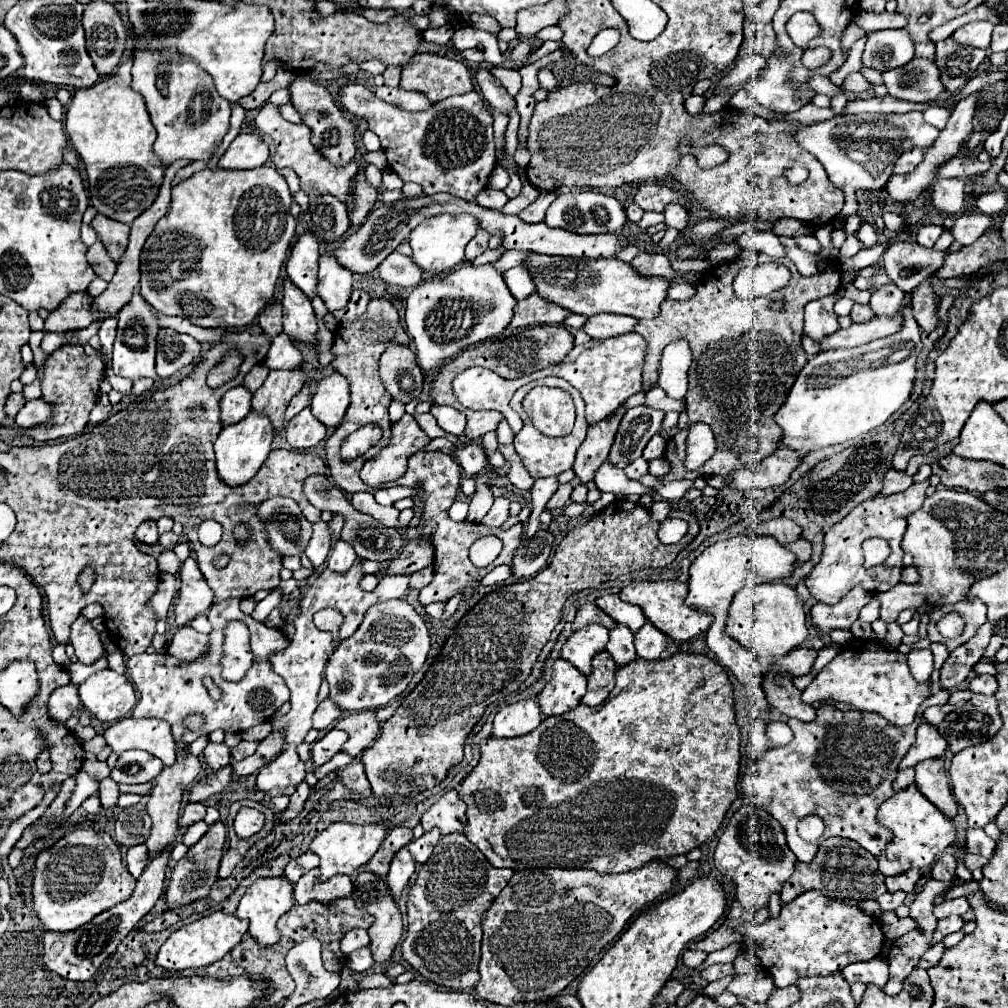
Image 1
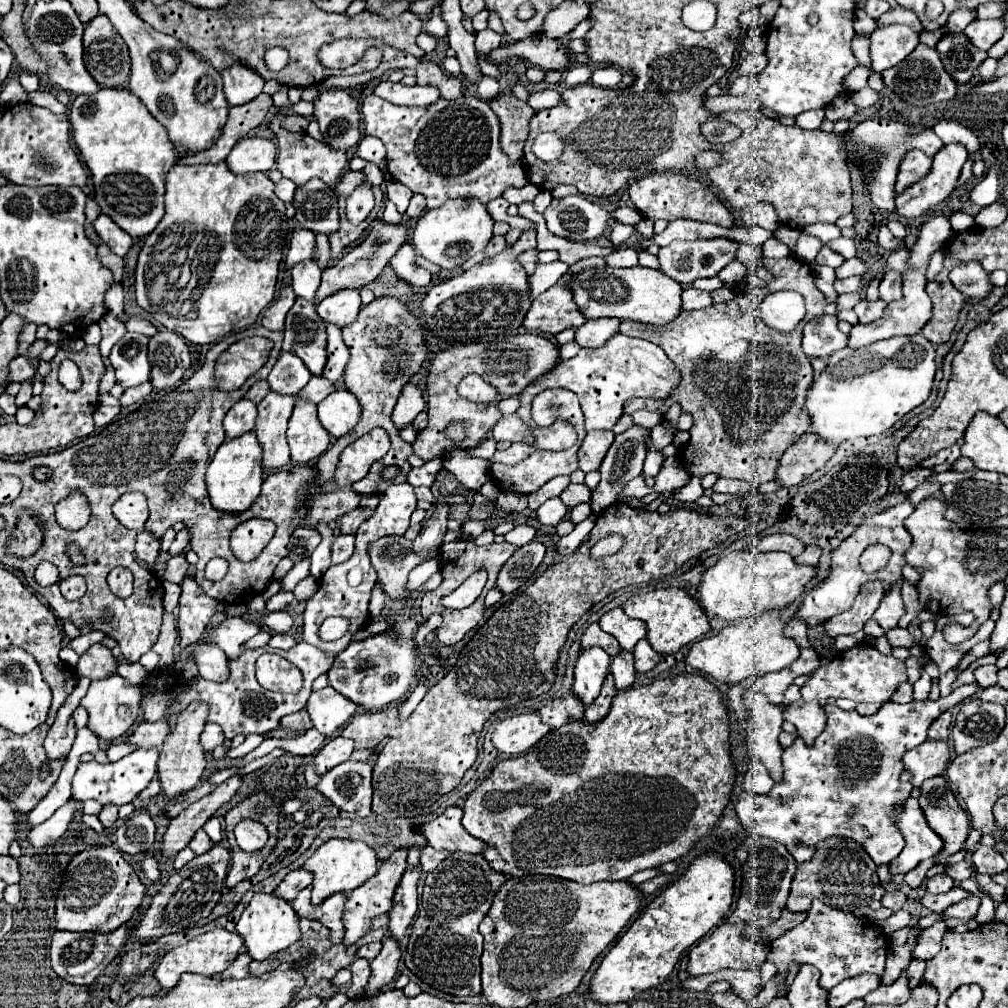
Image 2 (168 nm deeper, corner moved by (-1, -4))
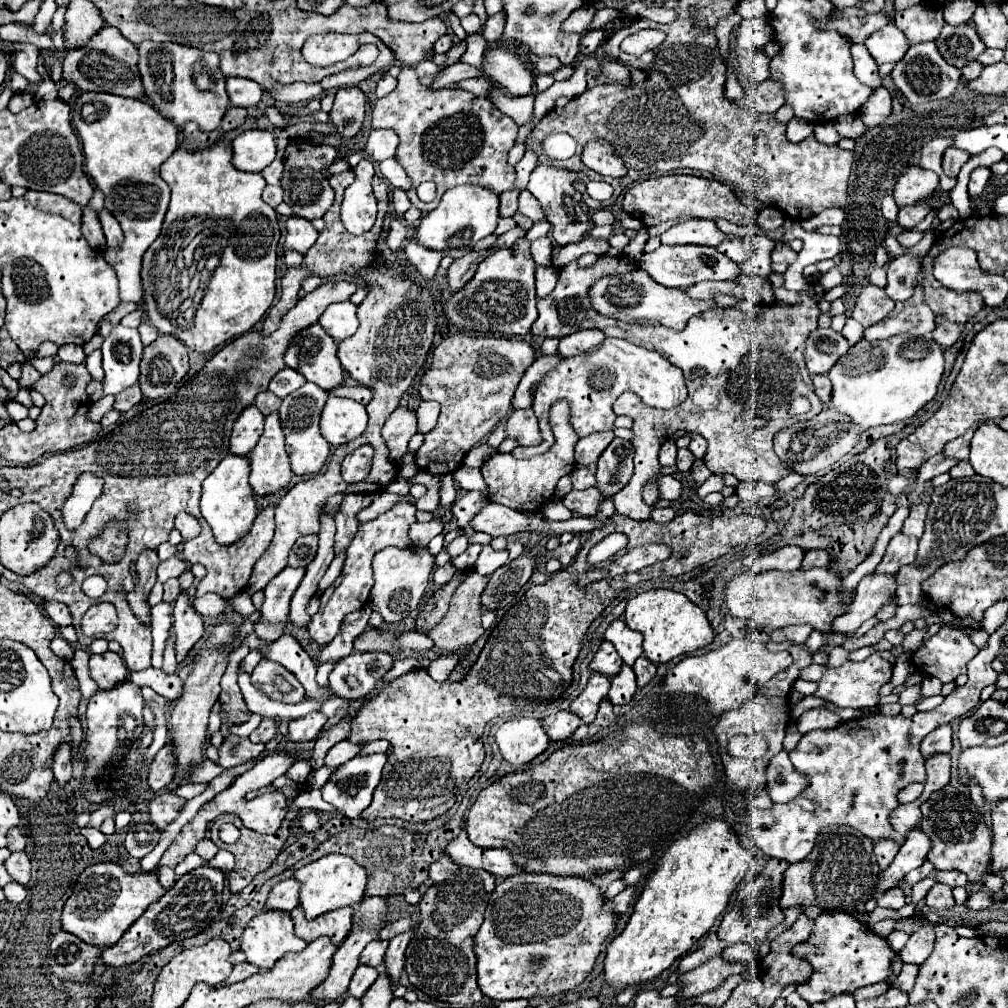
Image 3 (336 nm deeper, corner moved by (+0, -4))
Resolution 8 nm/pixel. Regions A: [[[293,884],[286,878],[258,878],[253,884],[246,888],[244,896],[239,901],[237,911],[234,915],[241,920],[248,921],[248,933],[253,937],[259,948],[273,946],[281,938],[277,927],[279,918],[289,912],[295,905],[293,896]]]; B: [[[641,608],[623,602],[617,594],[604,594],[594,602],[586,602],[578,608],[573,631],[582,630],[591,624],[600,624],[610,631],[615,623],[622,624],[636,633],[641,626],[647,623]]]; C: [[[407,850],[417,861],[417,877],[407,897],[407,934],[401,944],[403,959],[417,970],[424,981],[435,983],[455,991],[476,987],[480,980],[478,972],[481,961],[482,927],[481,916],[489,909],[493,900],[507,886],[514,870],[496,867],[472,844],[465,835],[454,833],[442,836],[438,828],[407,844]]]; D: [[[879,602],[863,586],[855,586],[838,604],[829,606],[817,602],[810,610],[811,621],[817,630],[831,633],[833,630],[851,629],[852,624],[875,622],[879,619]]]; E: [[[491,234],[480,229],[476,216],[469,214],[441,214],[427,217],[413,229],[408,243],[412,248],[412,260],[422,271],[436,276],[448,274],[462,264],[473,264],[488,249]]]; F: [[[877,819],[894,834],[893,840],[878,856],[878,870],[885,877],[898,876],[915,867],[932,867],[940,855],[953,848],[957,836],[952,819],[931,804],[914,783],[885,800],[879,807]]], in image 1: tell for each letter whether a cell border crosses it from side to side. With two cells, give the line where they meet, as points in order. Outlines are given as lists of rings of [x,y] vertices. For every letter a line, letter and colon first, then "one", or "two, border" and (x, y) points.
A: one
B: two, border (593, 603), (605, 612), (616, 622)
C: two, border (442, 836), (434, 846), (428, 859), (419, 866)
D: two, border (872, 595), (870, 600), (859, 611), (858, 621)
E: two, border (480, 229), (465, 246), (463, 255), (465, 263)
F: one

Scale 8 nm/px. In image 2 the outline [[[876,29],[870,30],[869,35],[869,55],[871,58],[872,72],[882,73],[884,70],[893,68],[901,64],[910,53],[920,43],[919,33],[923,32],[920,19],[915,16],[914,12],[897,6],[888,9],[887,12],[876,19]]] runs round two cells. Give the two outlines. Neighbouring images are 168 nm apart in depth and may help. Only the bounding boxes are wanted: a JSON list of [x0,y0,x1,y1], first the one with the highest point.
[[876,5,923,33],[868,25,920,73]]

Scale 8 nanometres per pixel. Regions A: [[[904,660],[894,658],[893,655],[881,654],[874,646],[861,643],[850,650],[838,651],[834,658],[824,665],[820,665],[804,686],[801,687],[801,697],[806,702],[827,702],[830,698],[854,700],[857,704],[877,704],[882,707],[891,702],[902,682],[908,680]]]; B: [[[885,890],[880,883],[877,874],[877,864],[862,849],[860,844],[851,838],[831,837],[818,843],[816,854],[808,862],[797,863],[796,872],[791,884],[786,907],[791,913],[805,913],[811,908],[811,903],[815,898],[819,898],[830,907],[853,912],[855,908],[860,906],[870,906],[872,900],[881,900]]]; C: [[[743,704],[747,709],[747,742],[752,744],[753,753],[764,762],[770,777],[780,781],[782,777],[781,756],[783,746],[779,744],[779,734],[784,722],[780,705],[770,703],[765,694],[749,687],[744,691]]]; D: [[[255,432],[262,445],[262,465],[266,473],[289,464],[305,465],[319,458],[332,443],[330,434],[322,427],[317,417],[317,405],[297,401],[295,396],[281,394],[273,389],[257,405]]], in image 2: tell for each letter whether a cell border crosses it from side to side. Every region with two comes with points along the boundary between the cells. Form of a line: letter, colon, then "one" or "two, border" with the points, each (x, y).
A: one
B: one
C: one
D: two, border (296, 400), (286, 429), (286, 442), (292, 463)

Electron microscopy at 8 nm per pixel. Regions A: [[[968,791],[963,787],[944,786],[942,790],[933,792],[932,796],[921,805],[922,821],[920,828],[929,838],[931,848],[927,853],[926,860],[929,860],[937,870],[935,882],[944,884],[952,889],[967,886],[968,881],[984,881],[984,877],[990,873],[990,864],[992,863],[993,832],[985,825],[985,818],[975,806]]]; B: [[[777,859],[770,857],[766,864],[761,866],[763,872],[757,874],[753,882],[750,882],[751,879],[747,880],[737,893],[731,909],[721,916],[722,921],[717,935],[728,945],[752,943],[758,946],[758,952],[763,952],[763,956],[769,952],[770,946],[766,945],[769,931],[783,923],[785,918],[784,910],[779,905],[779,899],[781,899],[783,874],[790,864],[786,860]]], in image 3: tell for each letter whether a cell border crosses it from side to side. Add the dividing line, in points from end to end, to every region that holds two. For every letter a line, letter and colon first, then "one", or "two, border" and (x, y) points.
A: two, border (939, 871), (957, 870), (968, 880)
B: one

